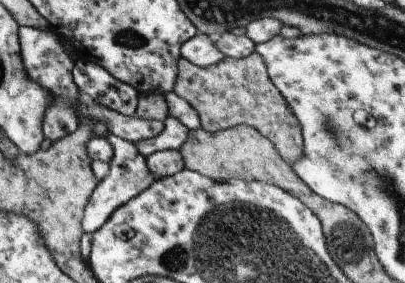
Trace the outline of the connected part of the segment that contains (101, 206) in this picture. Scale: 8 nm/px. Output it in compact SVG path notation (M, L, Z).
M110 133L106 136L106 141L110 143L113 151L109 161L109 171L96 184L94 191L90 194L88 203L86 203L86 207L84 207L84 215L82 216L82 223L80 223L84 233L96 231L117 207L120 207L120 205L126 203L147 187L150 187L154 180L157 179L146 167L146 156L140 155L138 149L134 147L131 141Z

